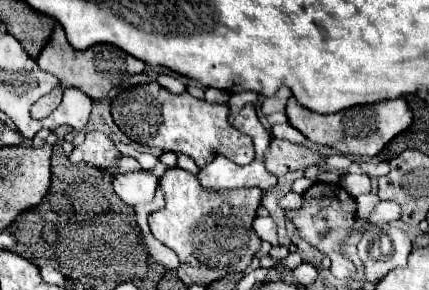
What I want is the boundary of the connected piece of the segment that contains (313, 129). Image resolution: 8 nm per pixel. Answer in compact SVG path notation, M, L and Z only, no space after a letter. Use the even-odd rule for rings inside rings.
M291 96L287 100L285 106L285 114L287 120L293 128L297 128L299 132L303 132L311 142L321 144L321 146L331 146L337 152L349 156L375 156L381 152L381 148L395 138L399 132L407 130L413 122L411 116L411 108L407 106L407 102L403 98L395 98L395 100L385 100L379 104L371 104L371 106L355 106L347 112L339 112L339 114L315 114L303 106L297 104L297 100Z

